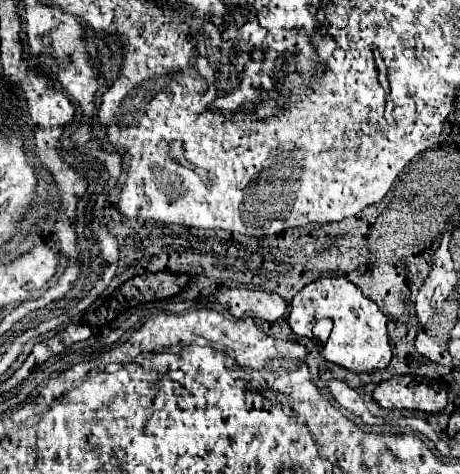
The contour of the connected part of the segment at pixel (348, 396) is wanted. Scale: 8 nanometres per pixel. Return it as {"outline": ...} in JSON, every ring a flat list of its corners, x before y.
{"outline":[[329,380,327,388,333,394,333,398,341,404,341,408,345,408,345,410,353,412,355,416,359,416,363,420,363,424,383,424,383,418,369,416,369,410,363,404,363,398,353,388,349,388,343,380]]}

